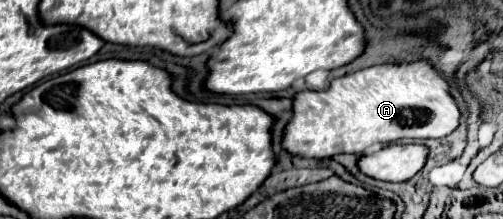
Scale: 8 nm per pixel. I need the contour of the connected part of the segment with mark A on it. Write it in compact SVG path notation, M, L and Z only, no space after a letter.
M429 61L375 65L333 79L325 91L299 91L293 97L293 117L285 125L281 147L301 159L323 159L339 153L363 155L373 143L399 139L445 137L459 125L461 111L449 95L449 85Z

